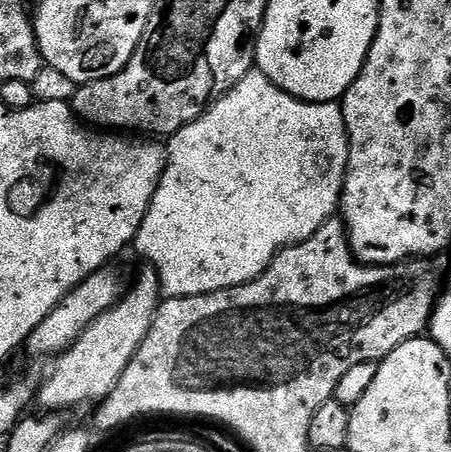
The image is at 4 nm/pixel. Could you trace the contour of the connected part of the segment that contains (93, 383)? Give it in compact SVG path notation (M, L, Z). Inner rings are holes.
M145 270L145 273L134 282L133 289L128 292L129 289L118 299L116 304L112 304L106 312L99 314L97 318L92 320L79 333L74 344L70 344L64 352L58 352L48 361L49 369L45 372L45 381L42 382L41 388L39 384L39 404L41 400L42 406L45 407L42 409L61 410L57 408L77 408L80 404L89 403L92 405L94 402L103 400L104 396L111 391L127 366L127 362L133 357L135 350L139 348L147 334L153 321L153 315L157 312L161 286L157 283L156 275L152 271Z

